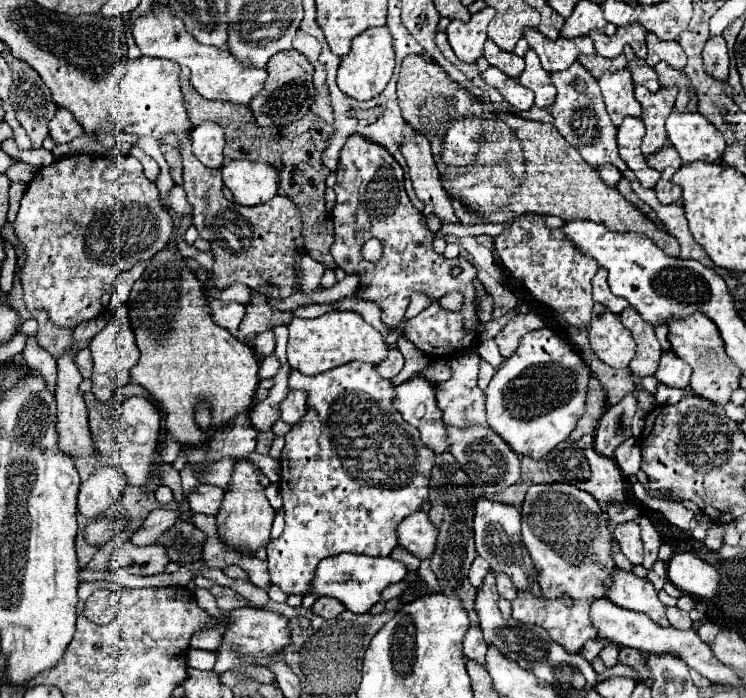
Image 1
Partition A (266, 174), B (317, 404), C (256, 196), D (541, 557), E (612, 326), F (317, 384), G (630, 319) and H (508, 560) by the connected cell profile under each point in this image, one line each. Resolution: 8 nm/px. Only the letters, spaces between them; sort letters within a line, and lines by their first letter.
A C
B F
D
E
G
H

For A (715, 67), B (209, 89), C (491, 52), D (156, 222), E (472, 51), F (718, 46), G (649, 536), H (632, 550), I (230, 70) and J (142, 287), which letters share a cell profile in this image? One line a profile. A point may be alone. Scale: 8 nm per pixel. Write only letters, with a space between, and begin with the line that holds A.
A F
B I
C
D
E
G
H
J

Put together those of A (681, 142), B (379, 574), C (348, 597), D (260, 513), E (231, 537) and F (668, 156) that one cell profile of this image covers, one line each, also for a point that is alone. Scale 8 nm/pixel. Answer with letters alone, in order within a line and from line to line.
A
B C
D E
F

